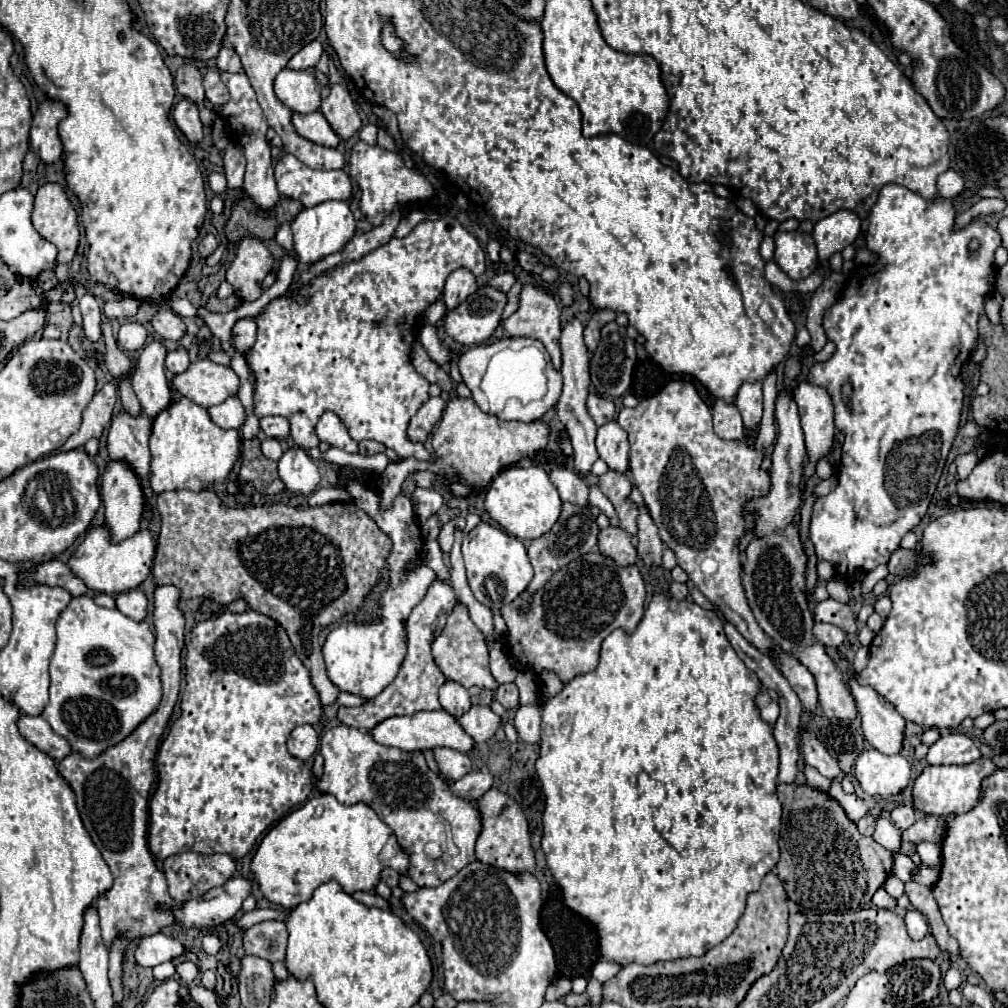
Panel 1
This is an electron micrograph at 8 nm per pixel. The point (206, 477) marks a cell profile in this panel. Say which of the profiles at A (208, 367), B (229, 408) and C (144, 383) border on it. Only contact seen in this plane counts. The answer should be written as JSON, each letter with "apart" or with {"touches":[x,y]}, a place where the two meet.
{"A":{"touches":[195,403]},"B":{"touches":[217,423]},"C":{"touches":[165,408]}}

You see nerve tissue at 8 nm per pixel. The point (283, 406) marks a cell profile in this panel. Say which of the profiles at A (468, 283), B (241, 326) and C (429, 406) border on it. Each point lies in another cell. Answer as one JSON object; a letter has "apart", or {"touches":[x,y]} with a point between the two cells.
{"A":{"touches":[453,271]},"B":{"touches":[255,335]},"C":{"touches":[409,422]}}

